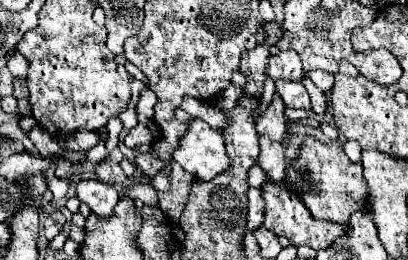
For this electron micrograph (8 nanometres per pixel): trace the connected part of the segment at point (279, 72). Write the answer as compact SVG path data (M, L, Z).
M294 50L278 52L276 56L270 56L268 64L268 74L272 80L294 80L298 82L304 72L302 72L302 62Z

